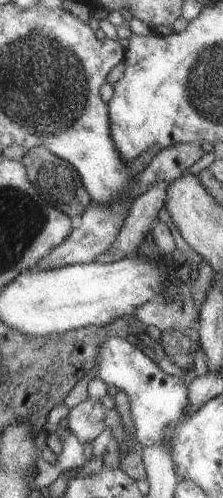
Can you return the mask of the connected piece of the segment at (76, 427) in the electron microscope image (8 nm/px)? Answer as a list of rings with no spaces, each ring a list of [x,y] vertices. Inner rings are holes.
[[[88,397],[69,410],[69,429],[82,444],[92,442],[106,428],[106,411],[100,400]]]

